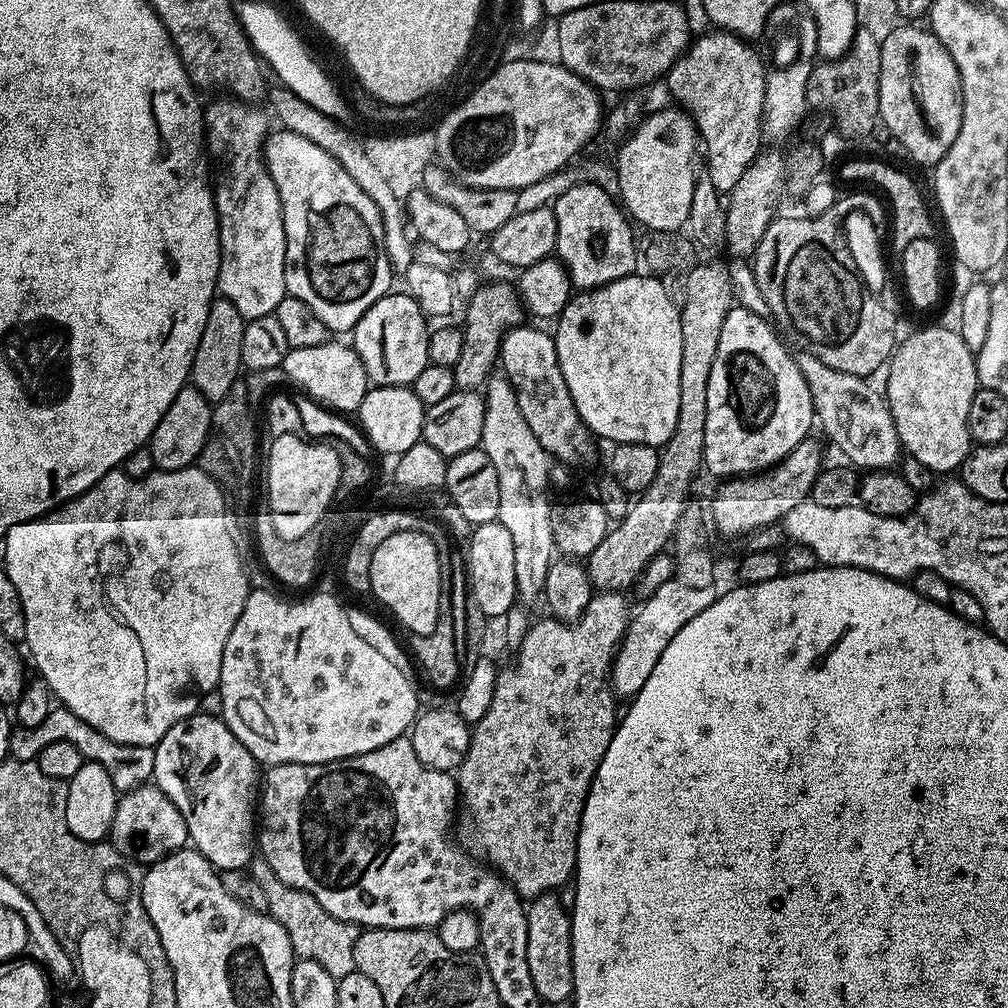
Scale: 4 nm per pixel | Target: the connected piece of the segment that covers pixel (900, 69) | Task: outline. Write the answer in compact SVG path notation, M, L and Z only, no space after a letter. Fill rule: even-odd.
M904 22L897 26L885 40L881 40L882 70L878 86L878 106L880 107L881 125L888 127L888 132L904 147L904 152L916 164L935 166L954 146L958 130L962 126L962 98L960 97L960 75L954 58L938 42L938 38L927 27L915 28L915 23Z

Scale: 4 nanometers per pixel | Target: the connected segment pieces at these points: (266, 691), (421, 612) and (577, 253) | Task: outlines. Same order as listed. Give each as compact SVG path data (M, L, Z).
M249 591L246 606L226 638L226 650L222 650L218 689L225 707L224 723L261 765L345 760L394 742L415 722L422 705L414 684L404 684L404 676L348 628L345 614L345 605L332 596L312 596L291 604L272 592Z
M395 532L374 550L374 558L370 562L371 595L377 596L390 611L396 615L396 620L404 628L409 628L416 638L430 634L438 622L438 606L440 605L440 589L442 577L440 574L440 553L436 544L426 534L421 532Z
M571 186L570 190L555 199L551 209L554 218L558 218L555 255L563 262L568 277L572 279L573 289L601 288L637 271L633 225L618 200L606 194L601 186Z

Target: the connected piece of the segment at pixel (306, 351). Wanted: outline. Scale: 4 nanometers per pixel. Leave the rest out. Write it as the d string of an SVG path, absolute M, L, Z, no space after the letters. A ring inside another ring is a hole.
M348 342L289 348L282 367L285 377L289 381L293 380L301 393L340 414L355 413L370 387L366 366L362 366L362 358L358 358L355 348Z

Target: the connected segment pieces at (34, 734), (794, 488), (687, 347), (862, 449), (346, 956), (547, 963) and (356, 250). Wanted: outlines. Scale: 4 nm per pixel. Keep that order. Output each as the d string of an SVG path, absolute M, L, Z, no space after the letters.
M54 710L48 715L46 722L42 722L39 726L13 727L8 743L8 754L14 760L36 760L42 754L42 750L46 750L46 746L63 740L78 746L87 763L102 766L102 770L110 774L110 782L114 782L117 793L133 792L138 786L147 784L153 779L155 747L130 746L114 742L106 738L106 734L94 730L90 722L82 722L78 714L64 710Z
M815 438L803 440L790 454L786 454L784 460L780 460L774 467L769 468L767 472L761 472L756 475L742 476L739 478L728 478L723 481L724 484L716 492L716 497L712 500L712 520L716 523L716 528L724 536L737 536L743 538L750 532L755 532L764 528L767 524L775 524L783 521L794 506L798 506L803 500L809 499L813 495L812 487L816 484L816 479L820 476L820 444Z
M697 263L689 268L684 280L684 304L679 305L682 322L682 374L678 378L678 426L674 426L674 434L662 445L660 465L654 482L639 497L640 500L631 505L628 516L615 526L609 527L606 538L598 542L598 546L586 558L588 577L593 589L602 592L624 592L631 589L641 574L646 570L658 553L665 551L673 543L676 527L682 514L690 503L688 491L696 480L696 471L701 471L704 459L704 439L706 438L706 389L710 386L710 366L714 366L714 354L718 354L718 338L722 334L722 322L726 322L726 314L734 307L732 282L728 268L720 264Z
M803 350L797 351L795 357L802 378L806 378L806 386L810 386L815 423L832 439L833 446L845 456L844 460L856 470L895 469L902 459L902 449L887 399L877 389L876 393L863 376L834 370L834 366L826 366L826 362Z
M261 856L255 857L251 861L250 871L252 877L258 882L258 886L265 893L267 913L286 930L290 938L293 955L297 959L318 962L338 982L342 977L356 971L353 954L357 938L361 933L359 925L334 918L313 895L282 882L274 874L270 864Z
M557 893L535 897L525 909L527 914L526 962L530 978L540 998L547 1005L568 1002L573 992L572 922Z
M269 131L265 139L264 161L282 202L288 295L306 302L326 322L329 333L351 333L358 318L393 287L382 214L373 199L320 146L300 134L277 131Z

